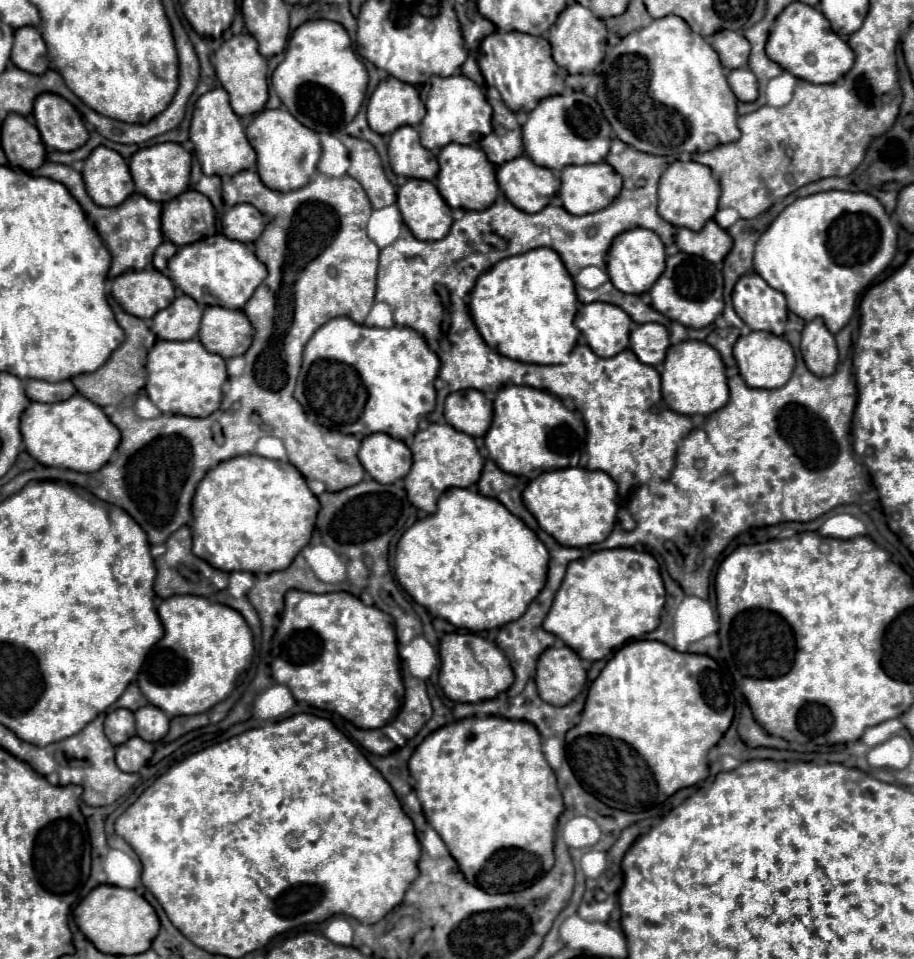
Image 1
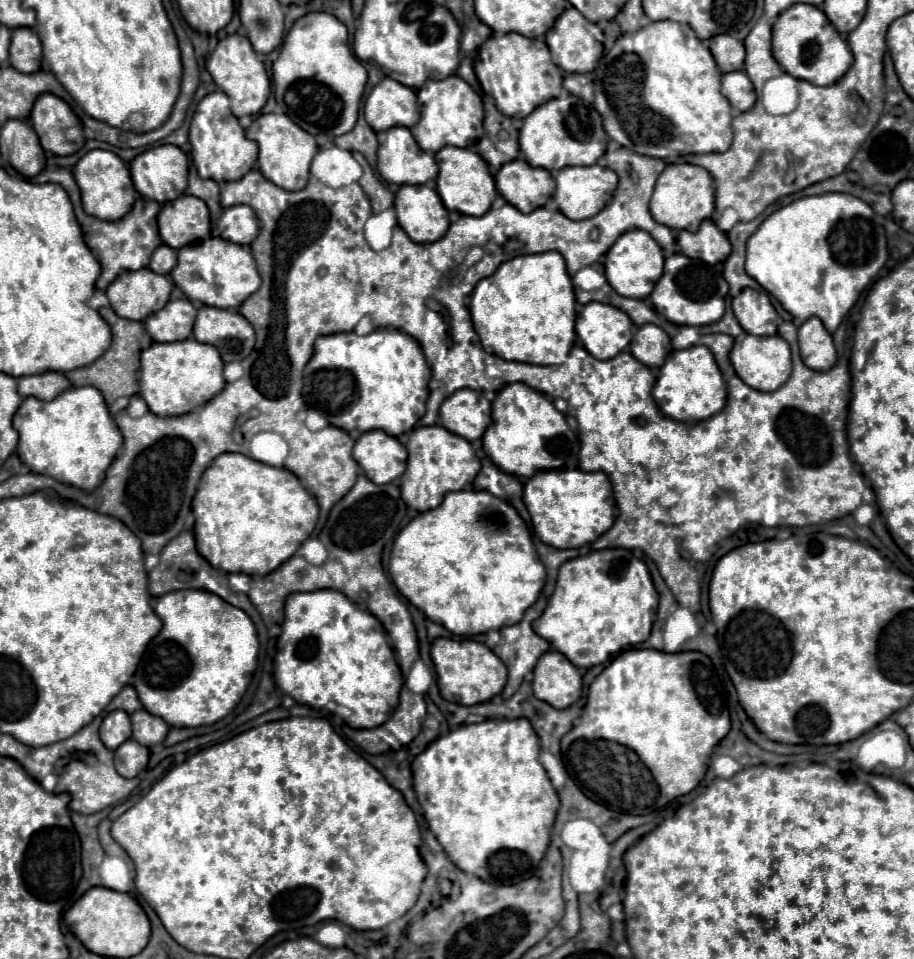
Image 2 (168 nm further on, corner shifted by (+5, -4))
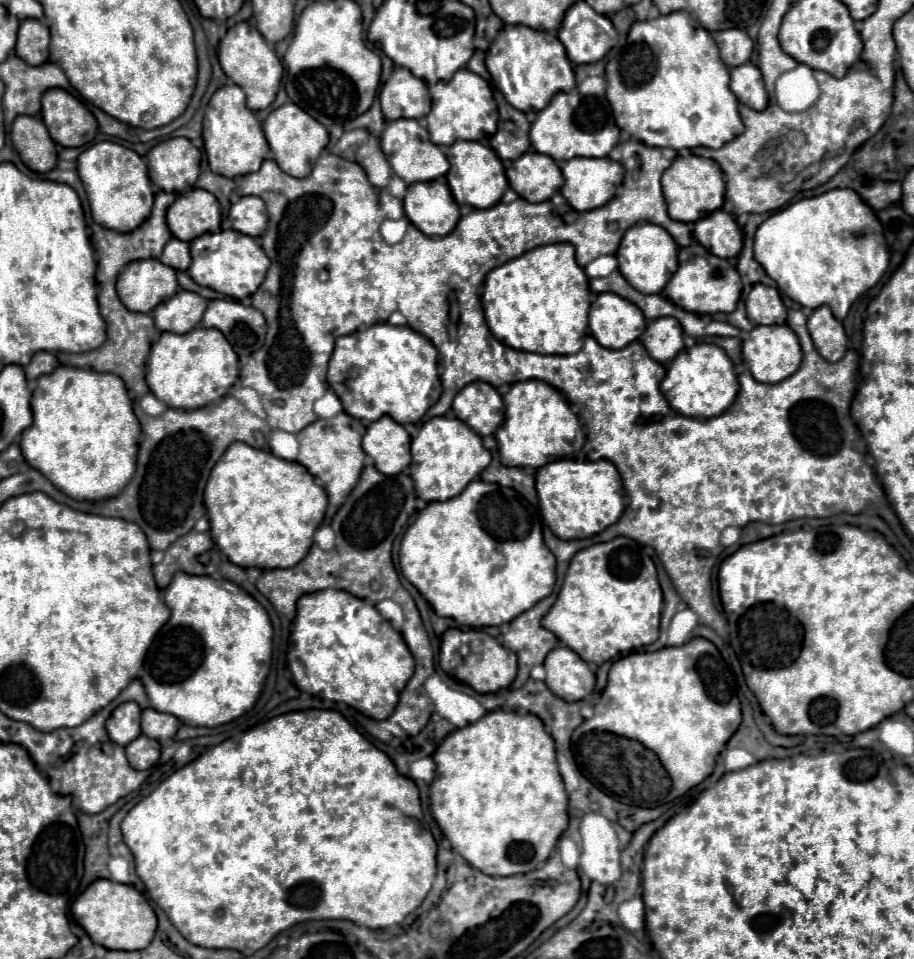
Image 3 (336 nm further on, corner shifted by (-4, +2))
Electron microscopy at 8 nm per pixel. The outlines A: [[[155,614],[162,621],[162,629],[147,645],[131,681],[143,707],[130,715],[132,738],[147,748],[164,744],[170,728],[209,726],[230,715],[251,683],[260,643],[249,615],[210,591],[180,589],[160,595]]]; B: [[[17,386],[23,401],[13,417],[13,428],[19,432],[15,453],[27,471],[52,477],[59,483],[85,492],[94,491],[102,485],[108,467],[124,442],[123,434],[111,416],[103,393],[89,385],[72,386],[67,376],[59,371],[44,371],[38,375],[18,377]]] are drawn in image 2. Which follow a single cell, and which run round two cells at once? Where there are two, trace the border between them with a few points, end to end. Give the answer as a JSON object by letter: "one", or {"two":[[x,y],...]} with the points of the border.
{"A":{"two":[[143,708],[158,716],[169,728]]},"B":{"two":[[71,385],[62,389],[50,400],[41,400],[31,395],[23,398]]}}

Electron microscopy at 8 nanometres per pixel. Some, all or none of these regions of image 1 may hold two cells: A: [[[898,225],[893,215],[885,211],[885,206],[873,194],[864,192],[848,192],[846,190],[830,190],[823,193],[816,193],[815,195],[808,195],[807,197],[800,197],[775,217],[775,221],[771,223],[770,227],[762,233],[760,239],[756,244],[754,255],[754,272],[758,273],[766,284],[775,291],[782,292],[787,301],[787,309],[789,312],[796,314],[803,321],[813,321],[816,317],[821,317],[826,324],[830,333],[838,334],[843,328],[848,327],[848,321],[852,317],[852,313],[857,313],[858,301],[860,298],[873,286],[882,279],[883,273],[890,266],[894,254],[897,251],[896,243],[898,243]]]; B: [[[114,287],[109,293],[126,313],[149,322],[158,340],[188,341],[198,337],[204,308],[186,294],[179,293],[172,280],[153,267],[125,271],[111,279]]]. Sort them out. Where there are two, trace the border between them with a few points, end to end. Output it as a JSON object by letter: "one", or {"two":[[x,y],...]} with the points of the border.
{"A":"one","B":{"two":[[178,292],[164,307],[149,322]]}}

